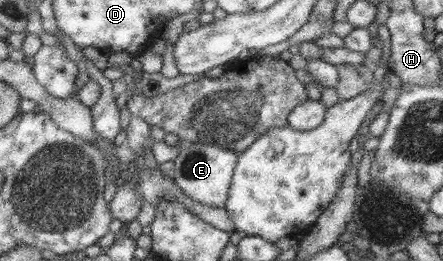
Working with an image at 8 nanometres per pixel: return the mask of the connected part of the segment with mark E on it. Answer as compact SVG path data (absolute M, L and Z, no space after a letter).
M189 142L179 149L178 156L172 161L174 165L170 176L174 185L190 199L200 205L224 207L228 199L228 190L238 154L218 146L200 142Z

